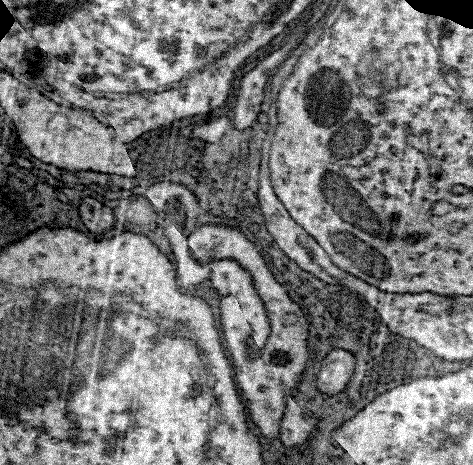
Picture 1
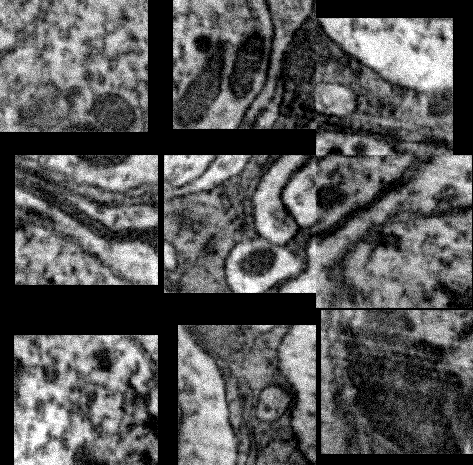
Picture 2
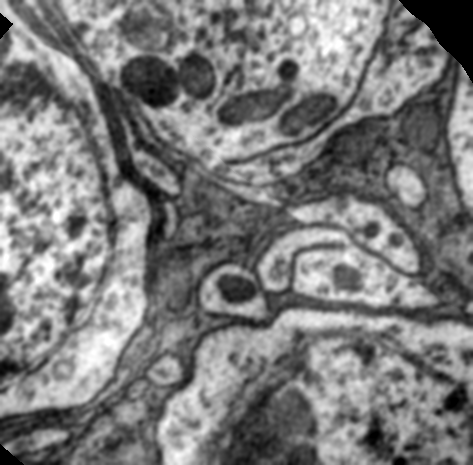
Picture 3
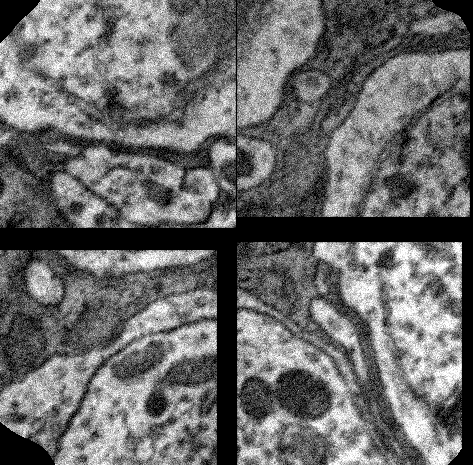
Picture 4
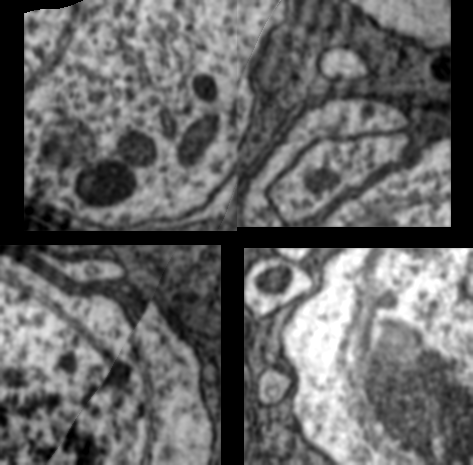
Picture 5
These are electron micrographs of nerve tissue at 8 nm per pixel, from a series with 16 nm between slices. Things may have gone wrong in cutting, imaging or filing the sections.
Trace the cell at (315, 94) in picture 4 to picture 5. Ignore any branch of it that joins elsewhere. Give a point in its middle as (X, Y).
(274, 384)

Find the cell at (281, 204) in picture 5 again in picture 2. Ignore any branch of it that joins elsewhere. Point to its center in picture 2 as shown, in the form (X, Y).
(329, 191)

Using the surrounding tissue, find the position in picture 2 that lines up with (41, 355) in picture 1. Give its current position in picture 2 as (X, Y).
(406, 388)

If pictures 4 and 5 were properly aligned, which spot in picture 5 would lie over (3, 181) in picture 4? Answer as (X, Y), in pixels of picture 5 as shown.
(439, 80)

